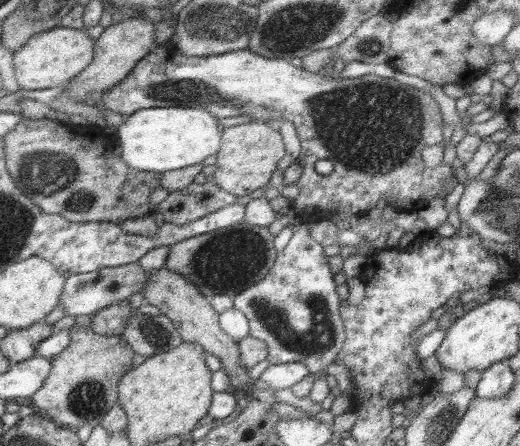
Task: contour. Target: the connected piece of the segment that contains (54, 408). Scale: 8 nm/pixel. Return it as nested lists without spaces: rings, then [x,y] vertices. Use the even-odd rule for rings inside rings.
[[[77,324],[68,329],[68,334],[70,342],[67,347],[49,359],[49,373],[44,377],[43,385],[30,397],[32,408],[70,429],[86,424],[95,427],[117,402],[116,385],[120,377],[133,367],[135,353],[122,335],[99,335],[90,326]]]

